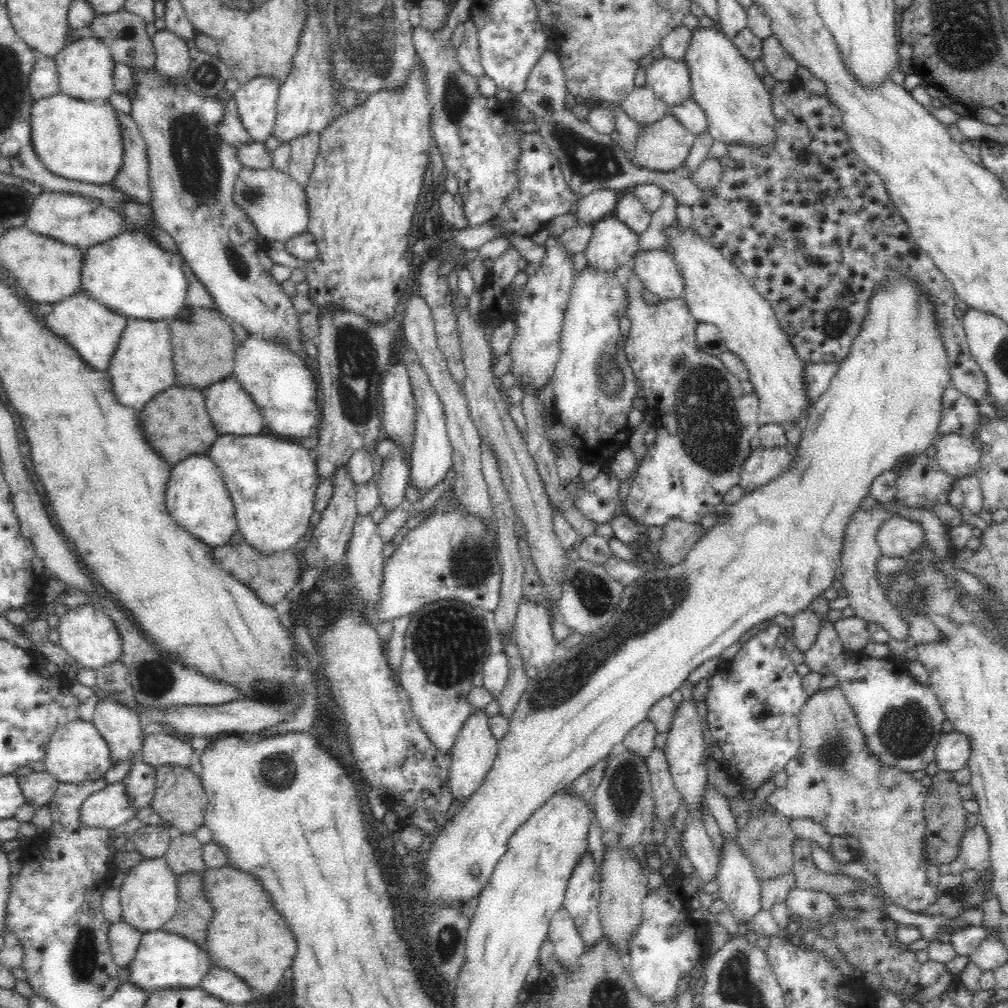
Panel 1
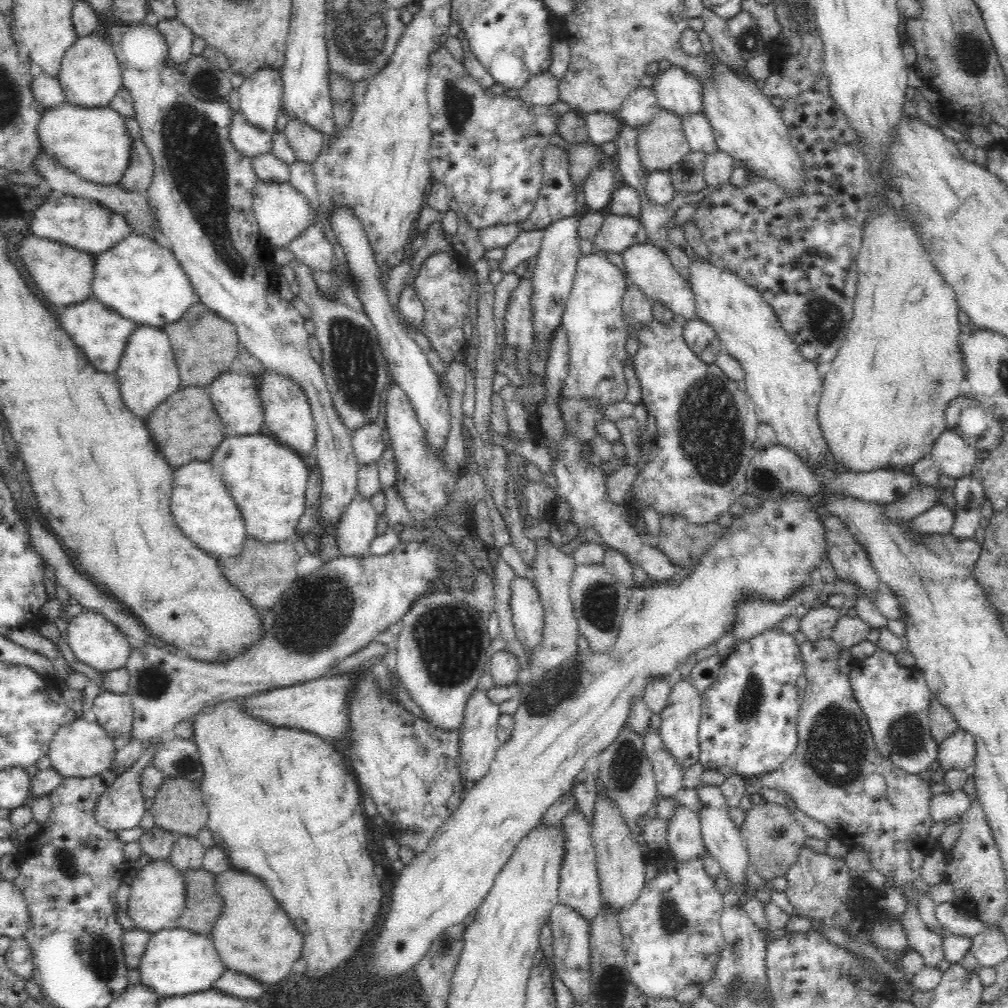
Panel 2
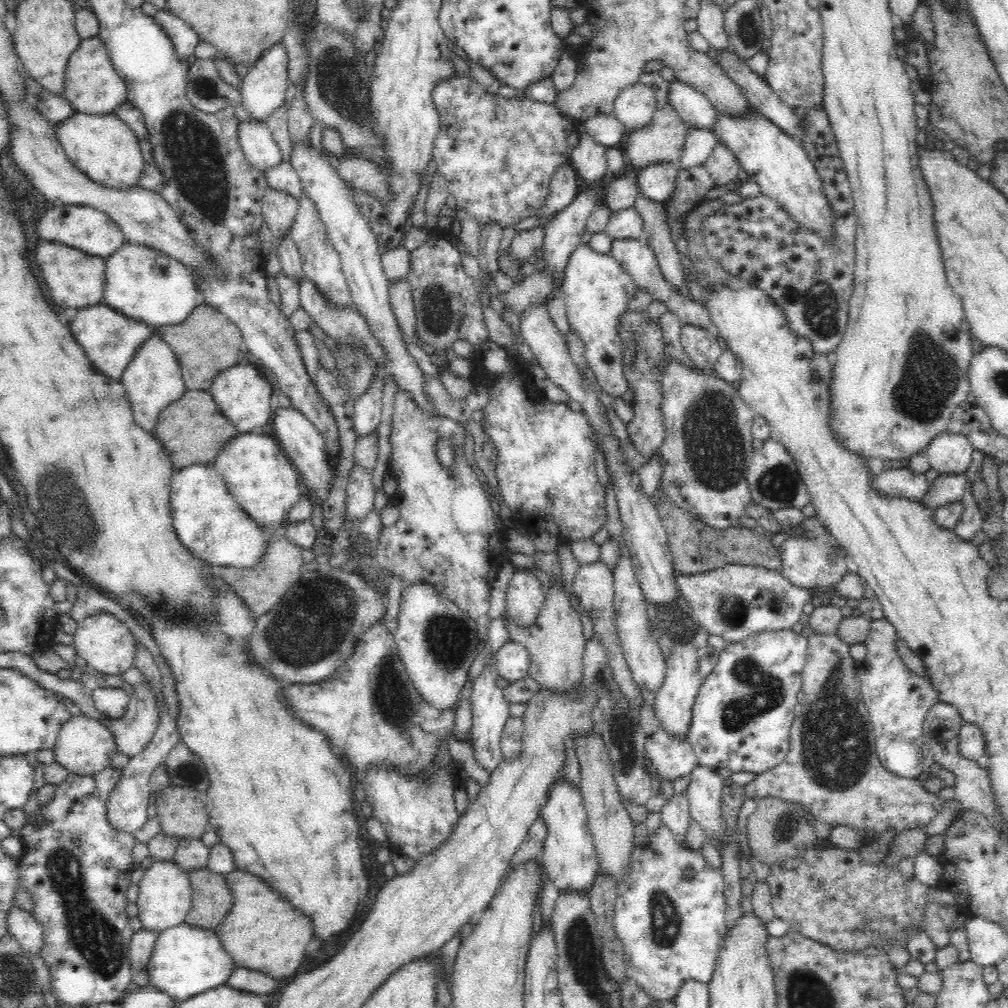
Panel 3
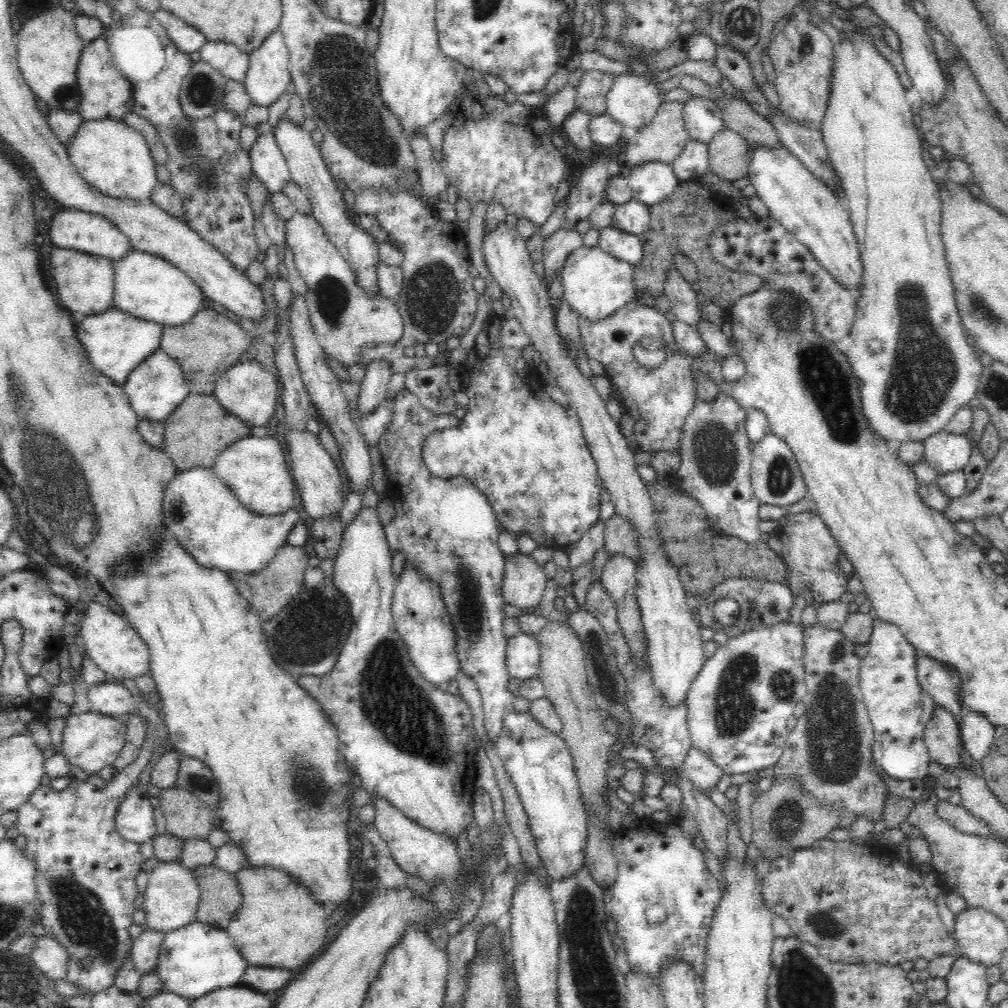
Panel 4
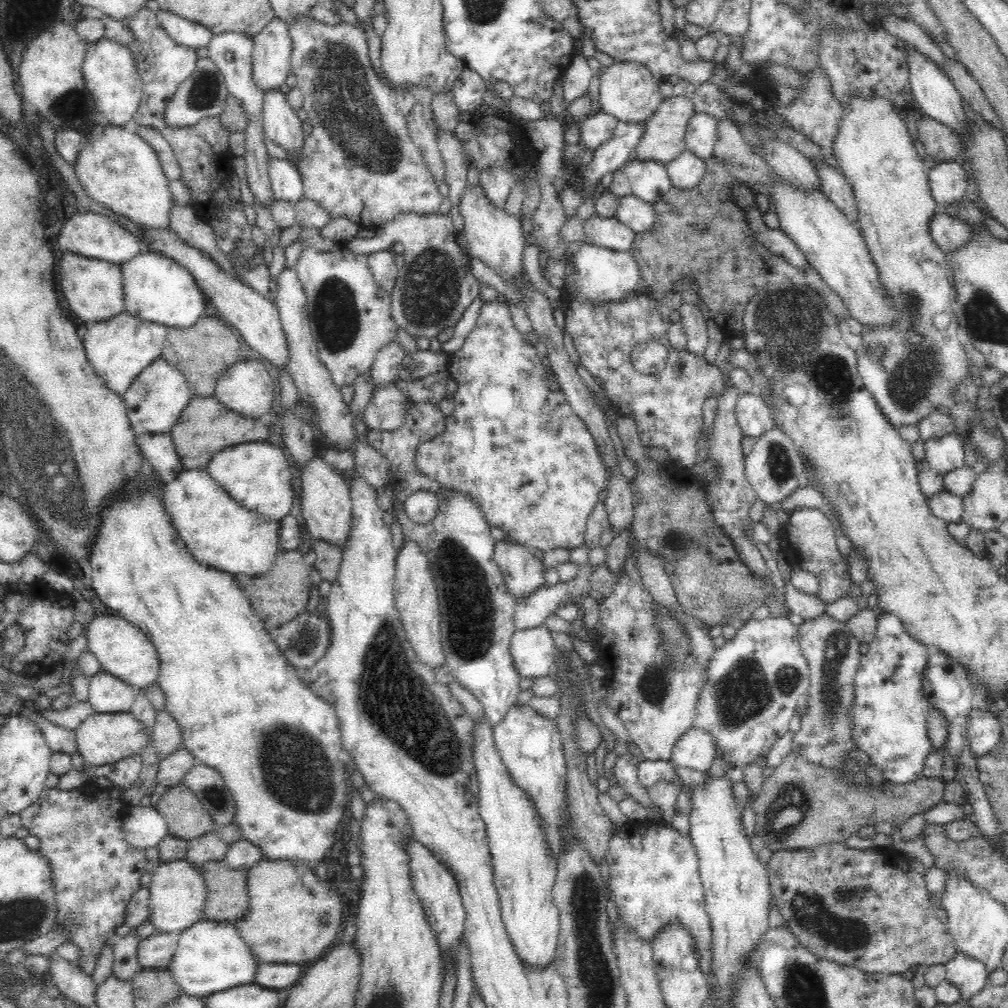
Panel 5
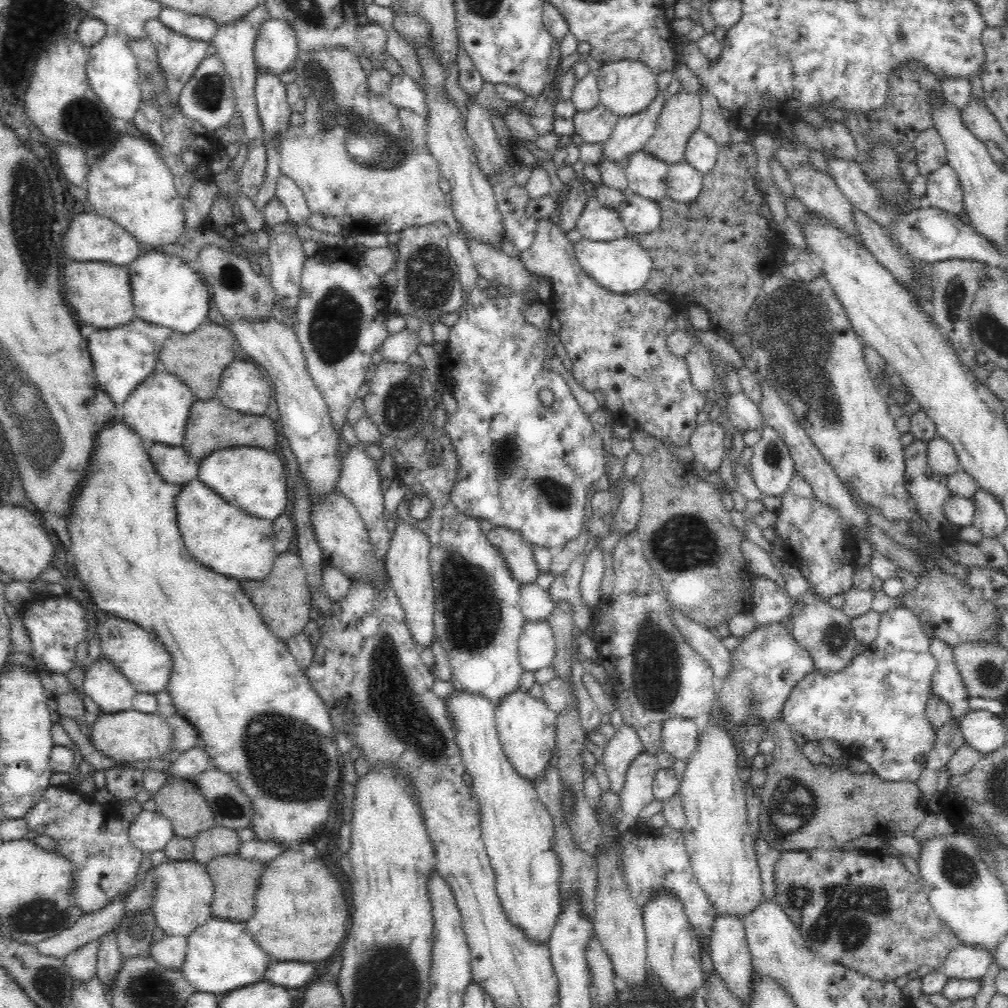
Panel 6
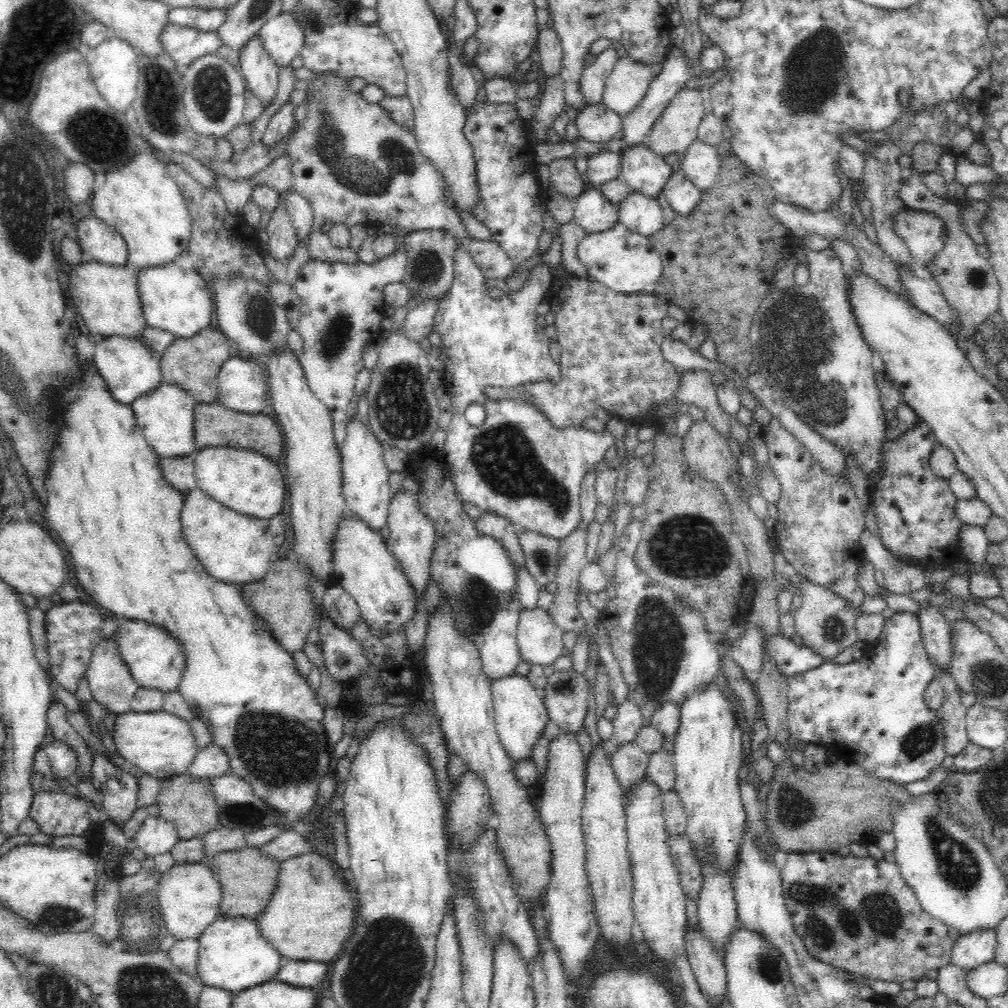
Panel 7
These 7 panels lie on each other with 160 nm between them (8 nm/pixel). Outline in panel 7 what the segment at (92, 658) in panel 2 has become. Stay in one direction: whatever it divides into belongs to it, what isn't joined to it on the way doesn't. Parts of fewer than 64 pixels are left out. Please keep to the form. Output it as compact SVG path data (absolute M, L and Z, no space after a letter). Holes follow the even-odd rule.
M118 618L115 639L124 663L140 687L156 688L162 692L178 690L186 670L186 657L182 645L165 628L149 622Z

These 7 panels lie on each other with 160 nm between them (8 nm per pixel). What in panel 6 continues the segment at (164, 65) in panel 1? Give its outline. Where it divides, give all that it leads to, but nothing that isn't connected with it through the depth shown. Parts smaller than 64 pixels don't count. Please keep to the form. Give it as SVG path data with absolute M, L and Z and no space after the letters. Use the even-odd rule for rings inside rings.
M164 6L159 19L170 30L208 42L216 34L219 24L208 14L190 14L186 11Z

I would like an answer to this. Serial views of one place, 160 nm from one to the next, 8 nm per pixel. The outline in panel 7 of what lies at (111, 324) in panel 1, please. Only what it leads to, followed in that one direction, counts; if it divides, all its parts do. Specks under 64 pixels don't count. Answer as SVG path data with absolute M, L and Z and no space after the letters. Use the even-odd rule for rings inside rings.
M147 326L138 338L96 339L91 361L101 378L106 381L112 396L122 404L132 404L136 398L152 392L161 383L161 358L164 351L172 345L176 337L167 330Z

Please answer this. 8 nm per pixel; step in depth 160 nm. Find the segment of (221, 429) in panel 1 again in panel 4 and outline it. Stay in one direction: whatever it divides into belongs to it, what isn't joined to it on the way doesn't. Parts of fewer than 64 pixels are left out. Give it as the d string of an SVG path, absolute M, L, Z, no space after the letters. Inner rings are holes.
M258 361L238 362L220 374L212 394L218 402L230 413L237 416L248 426L266 426L268 420L274 420L280 385L274 372L264 369Z

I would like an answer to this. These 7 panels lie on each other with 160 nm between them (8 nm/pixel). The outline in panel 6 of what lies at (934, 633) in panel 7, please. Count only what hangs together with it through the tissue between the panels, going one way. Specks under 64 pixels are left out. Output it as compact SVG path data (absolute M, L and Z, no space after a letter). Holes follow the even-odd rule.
M930 637L929 649L937 663L936 673L932 678L931 692L949 704L951 717L961 723L964 716L971 711L968 704L971 696L966 691L957 670L955 658L952 655L953 646L939 638Z

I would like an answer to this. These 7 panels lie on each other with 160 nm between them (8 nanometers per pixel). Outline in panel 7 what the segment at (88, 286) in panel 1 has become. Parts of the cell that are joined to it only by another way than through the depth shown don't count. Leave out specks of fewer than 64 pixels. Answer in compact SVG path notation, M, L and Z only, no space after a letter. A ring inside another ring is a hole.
M174 262L137 270L138 290L147 326L167 330L179 338L191 338L191 336L198 334L202 329L210 328L210 316L212 316L214 306L212 306L210 290L208 290L206 285L207 281L208 277L203 275L202 272L196 269L184 271Z

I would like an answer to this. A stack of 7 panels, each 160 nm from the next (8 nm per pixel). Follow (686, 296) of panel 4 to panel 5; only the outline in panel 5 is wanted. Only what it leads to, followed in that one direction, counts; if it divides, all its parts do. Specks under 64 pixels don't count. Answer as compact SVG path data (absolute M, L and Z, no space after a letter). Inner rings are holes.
M683 302L678 310L681 314L681 326L686 332L687 350L696 356L704 357L709 337L702 312L696 305L686 302Z

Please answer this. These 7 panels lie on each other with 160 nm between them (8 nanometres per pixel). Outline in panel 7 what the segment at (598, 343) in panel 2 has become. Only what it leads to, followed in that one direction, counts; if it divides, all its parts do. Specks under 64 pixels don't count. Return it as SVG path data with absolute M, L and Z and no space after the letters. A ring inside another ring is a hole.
M620 221L616 222L612 228L604 230L604 232L590 232L590 234L586 234L577 245L577 255L580 262L588 269L588 274L590 274L593 281L622 294L649 291L659 279L663 270L661 258L657 250L651 246L650 239L640 233L628 230Z

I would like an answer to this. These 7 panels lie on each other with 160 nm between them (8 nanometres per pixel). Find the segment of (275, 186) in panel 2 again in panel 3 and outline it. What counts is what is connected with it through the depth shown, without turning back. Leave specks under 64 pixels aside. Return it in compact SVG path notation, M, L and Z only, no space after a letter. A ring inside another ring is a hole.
M269 190L264 194L262 201L263 221L266 226L270 228L274 235L273 244L278 245L280 236L287 234L290 230L290 224L296 210L298 208L299 200L293 198L290 194L280 192L280 190Z

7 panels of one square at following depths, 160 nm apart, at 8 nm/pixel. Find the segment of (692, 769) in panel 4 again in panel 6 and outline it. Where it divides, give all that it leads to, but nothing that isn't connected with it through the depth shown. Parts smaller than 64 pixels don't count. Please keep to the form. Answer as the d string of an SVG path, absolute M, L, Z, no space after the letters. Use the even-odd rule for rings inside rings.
M668 716L662 722L660 738L662 739L663 750L668 751L668 754L671 754L673 758L684 760L696 748L698 726L694 723L694 719Z

